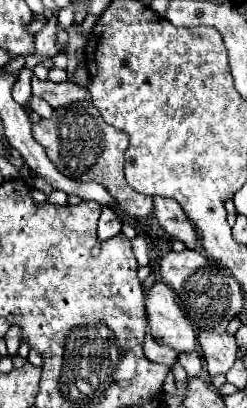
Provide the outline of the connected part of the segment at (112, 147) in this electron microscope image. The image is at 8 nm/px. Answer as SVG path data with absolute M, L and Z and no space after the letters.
M73 103L69 107L53 109L51 119L41 119L33 125L33 137L39 145L45 147L49 159L65 177L77 181L97 181L105 185L109 195L117 199L117 207L131 217L145 217L153 211L153 199L141 195L139 191L133 191L133 187L125 183L123 165L129 137L107 125L95 105Z

